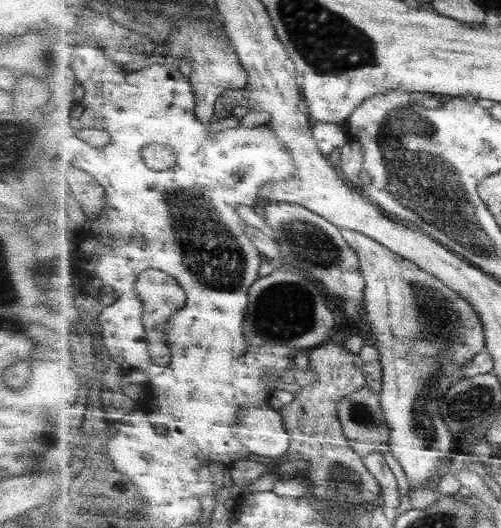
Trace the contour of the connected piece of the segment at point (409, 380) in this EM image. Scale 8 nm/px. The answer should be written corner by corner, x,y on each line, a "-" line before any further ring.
342,230
342,235
347,239
348,244
357,252
360,270
363,272
365,281
367,282
367,288
365,288
365,316
364,318
369,322
369,325
373,328
373,335
375,336
376,346
375,350
378,354
379,362
382,366
382,391
379,393
379,399
381,400
381,408
384,411
385,423
390,428
390,436
388,439
387,450
391,451
392,456
402,467
405,476
409,482
409,485
412,485
412,490
416,488
426,488
437,486
437,483
440,481
444,474
444,460
448,458
448,454
453,451
454,437
455,435
451,433
451,430
448,428
447,422
443,419
443,416
440,414
439,408
441,405
441,400
444,393
447,393
447,390
454,384
454,376
456,380
460,378
458,370
464,367
478,354
479,352
485,351
485,330
483,322
479,317
479,314
476,312
476,309
468,302
468,299
460,296
458,292
452,290
452,287
449,287
447,283
442,282
439,278
436,278
436,275
430,274
428,271
425,271
422,267
418,267
414,262
406,258
402,258
400,254
396,254
393,250
390,250
387,246
384,246
381,242
375,241
373,238
367,237
361,232
356,232
355,230

